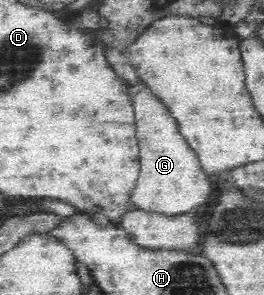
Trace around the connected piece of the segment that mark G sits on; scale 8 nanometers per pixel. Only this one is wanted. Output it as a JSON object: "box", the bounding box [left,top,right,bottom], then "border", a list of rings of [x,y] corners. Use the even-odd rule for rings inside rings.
{"box":[128,83,210,215],"border":[[[136,83],[128,89],[128,97],[134,105],[136,115],[136,137],[140,145],[140,173],[136,187],[132,189],[132,197],[129,197],[129,205],[140,211],[152,211],[164,215],[176,215],[187,213],[204,205],[210,197],[210,181],[202,173],[202,167],[196,159],[196,153],[180,139],[180,133],[176,133],[176,123],[160,111],[160,103],[144,91],[142,83]]]}

